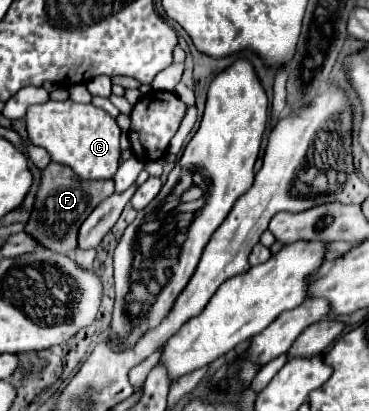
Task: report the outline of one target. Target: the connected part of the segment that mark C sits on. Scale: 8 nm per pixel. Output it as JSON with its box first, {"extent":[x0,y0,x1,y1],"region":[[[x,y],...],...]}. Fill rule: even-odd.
{"extent":[26,101,120,179],"region":[[[68,101],[32,105],[26,113],[26,127],[32,145],[48,151],[52,161],[68,165],[80,179],[112,179],[120,165],[120,127],[104,109]]]}

